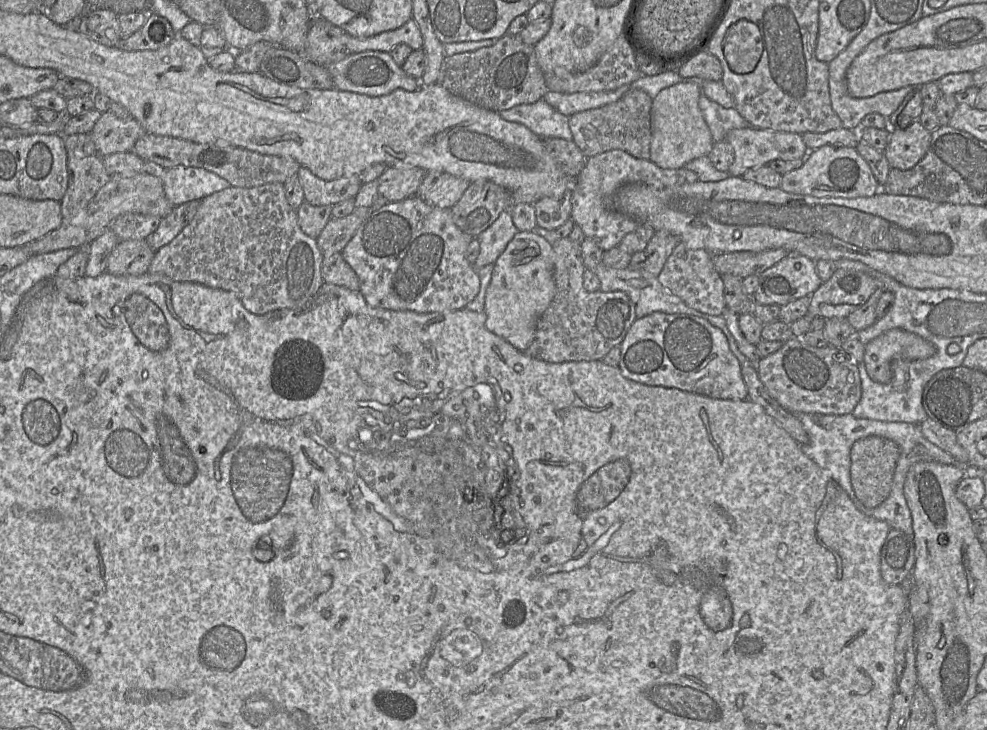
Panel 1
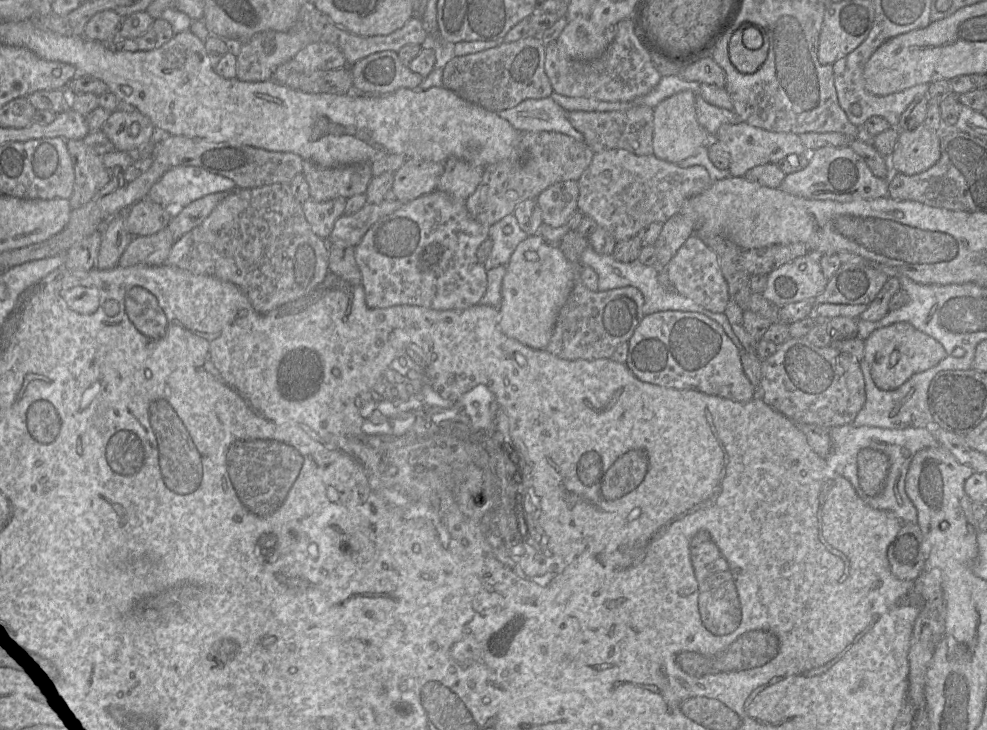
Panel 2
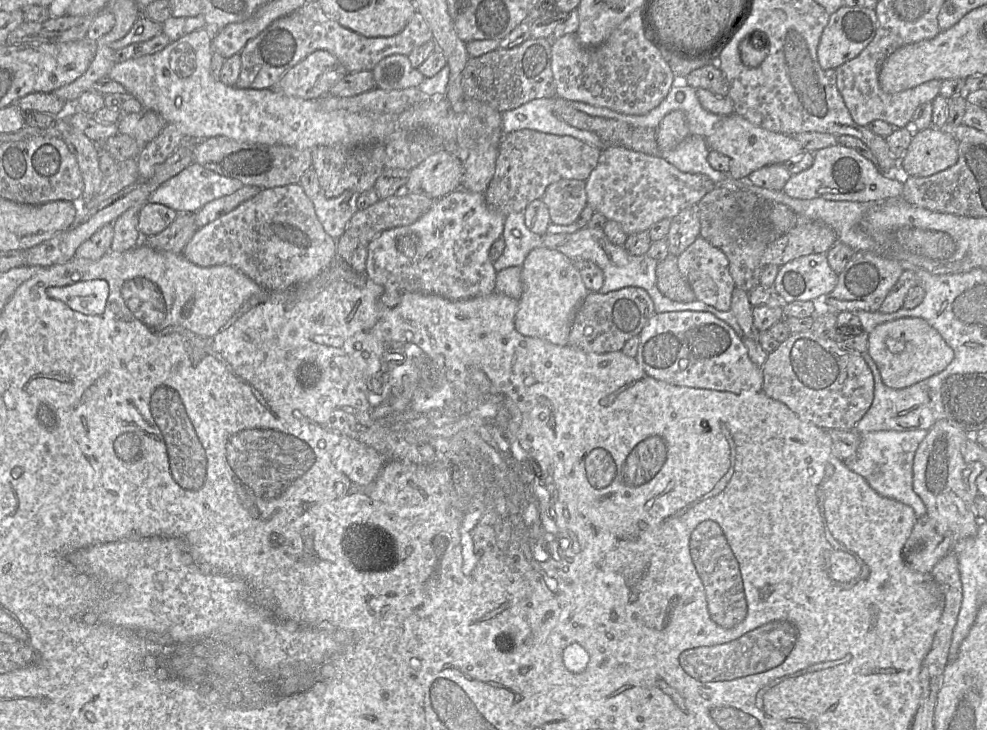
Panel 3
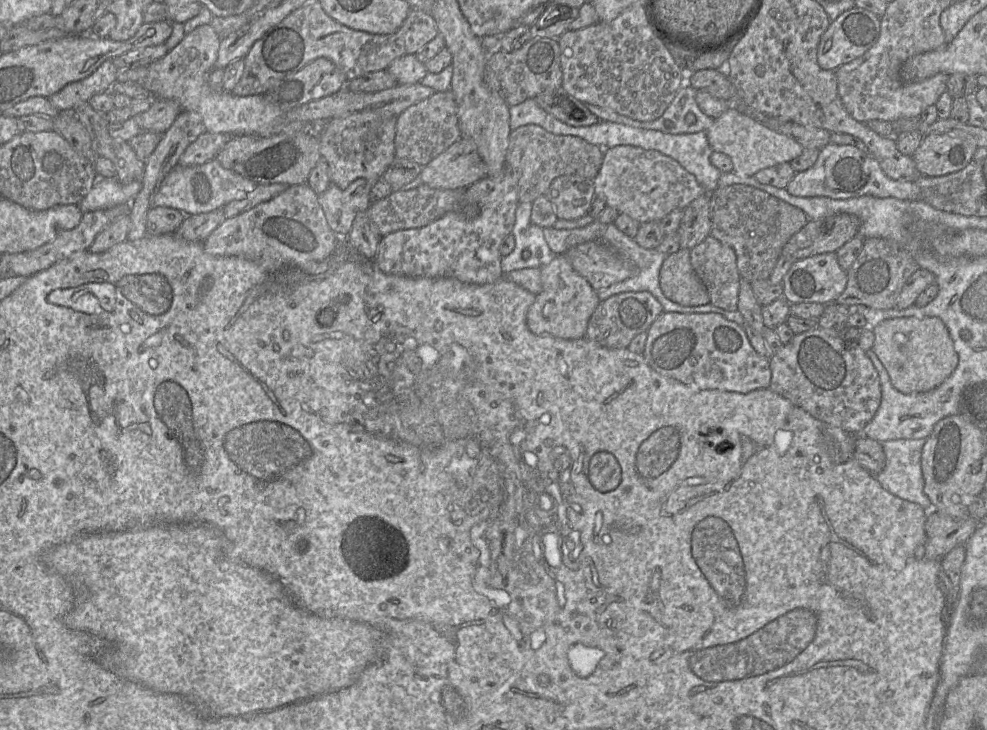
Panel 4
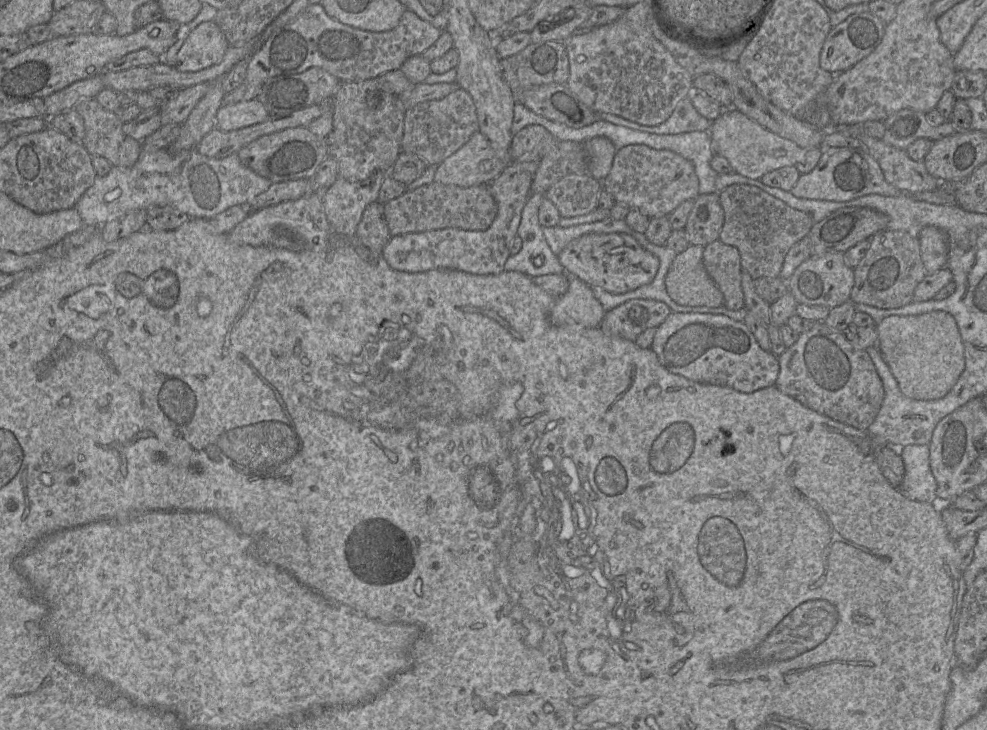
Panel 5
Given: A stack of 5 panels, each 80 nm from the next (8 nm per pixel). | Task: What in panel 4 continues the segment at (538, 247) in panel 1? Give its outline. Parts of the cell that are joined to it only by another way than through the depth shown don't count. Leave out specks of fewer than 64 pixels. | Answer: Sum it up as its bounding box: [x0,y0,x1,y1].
[527,255,600,340]

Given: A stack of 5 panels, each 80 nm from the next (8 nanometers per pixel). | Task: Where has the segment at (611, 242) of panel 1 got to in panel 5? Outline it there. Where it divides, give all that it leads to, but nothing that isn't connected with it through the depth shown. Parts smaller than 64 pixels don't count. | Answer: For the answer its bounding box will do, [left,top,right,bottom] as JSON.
[601,144,699,219]

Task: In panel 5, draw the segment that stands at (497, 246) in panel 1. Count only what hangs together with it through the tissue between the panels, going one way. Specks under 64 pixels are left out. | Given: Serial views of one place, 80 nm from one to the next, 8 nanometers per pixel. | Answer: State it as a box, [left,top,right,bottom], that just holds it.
[504,194,565,278]

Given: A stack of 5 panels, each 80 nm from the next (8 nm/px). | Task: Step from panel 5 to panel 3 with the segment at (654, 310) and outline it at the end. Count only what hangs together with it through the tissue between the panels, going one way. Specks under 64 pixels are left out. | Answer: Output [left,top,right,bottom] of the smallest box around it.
[567,287,655,354]

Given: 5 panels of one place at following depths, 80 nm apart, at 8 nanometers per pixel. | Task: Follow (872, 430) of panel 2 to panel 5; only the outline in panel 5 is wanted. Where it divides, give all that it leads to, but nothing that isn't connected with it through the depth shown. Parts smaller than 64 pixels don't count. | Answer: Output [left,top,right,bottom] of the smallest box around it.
[898,444,939,505]

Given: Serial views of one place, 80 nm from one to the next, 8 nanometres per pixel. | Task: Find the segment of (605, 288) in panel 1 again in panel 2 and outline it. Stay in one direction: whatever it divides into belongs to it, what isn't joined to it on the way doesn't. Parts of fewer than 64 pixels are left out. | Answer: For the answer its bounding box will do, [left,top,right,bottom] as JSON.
[579,245,745,355]

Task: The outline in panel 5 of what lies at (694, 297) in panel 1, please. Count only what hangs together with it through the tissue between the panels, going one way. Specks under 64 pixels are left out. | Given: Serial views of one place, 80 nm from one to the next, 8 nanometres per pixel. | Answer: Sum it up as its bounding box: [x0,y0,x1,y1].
[703,240,743,310]

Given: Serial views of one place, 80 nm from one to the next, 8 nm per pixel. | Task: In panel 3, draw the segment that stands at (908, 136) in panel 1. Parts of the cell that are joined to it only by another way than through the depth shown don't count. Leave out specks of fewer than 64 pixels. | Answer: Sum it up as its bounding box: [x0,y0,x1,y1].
[899,127,958,176]

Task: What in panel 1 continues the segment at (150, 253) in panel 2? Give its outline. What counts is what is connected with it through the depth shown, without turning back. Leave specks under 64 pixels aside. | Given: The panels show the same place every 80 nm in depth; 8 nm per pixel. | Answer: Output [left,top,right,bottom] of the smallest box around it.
[106,240,154,276]

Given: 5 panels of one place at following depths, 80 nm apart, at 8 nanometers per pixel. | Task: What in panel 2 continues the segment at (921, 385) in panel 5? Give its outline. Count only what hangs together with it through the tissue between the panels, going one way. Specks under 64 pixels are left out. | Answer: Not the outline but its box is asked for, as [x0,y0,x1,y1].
[864,322,947,390]

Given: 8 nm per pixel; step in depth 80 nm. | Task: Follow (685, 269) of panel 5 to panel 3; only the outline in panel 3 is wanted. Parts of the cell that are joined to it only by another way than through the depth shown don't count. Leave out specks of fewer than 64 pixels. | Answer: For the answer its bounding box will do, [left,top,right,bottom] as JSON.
[656,255,696,302]

